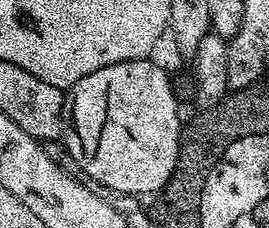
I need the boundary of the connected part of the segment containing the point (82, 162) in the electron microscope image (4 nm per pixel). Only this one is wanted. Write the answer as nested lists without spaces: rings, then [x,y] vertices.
[[[147,57],[104,65],[69,92],[64,144],[81,174],[95,179],[90,180],[95,184],[103,183],[107,192],[146,197],[161,192],[174,176],[184,127],[182,131],[174,87],[165,69],[154,61]]]

